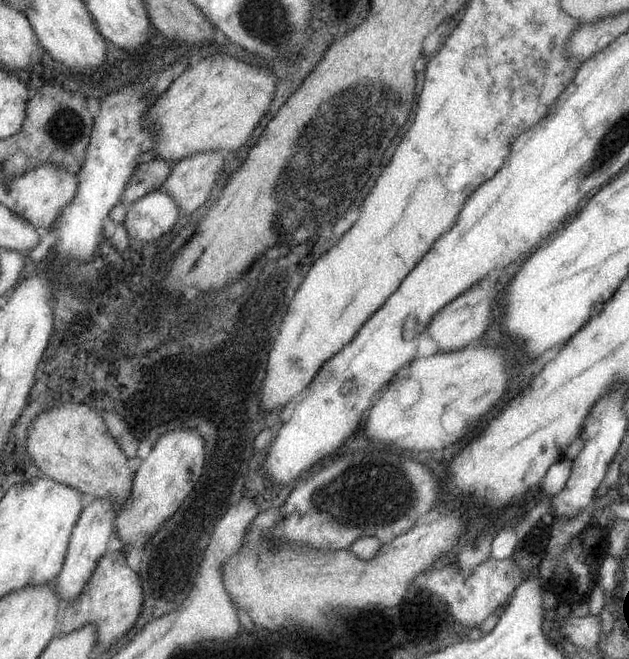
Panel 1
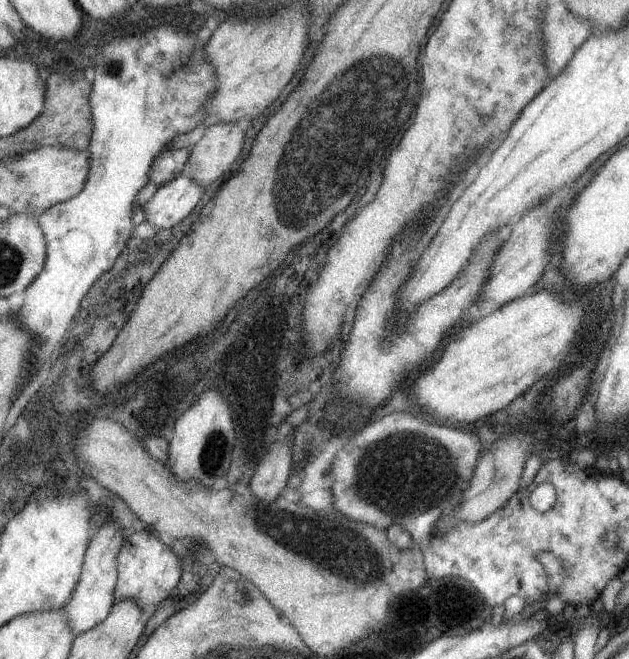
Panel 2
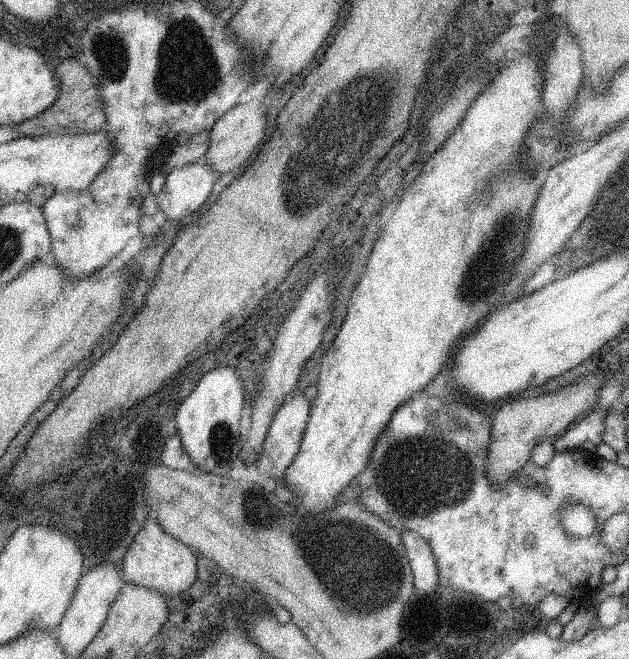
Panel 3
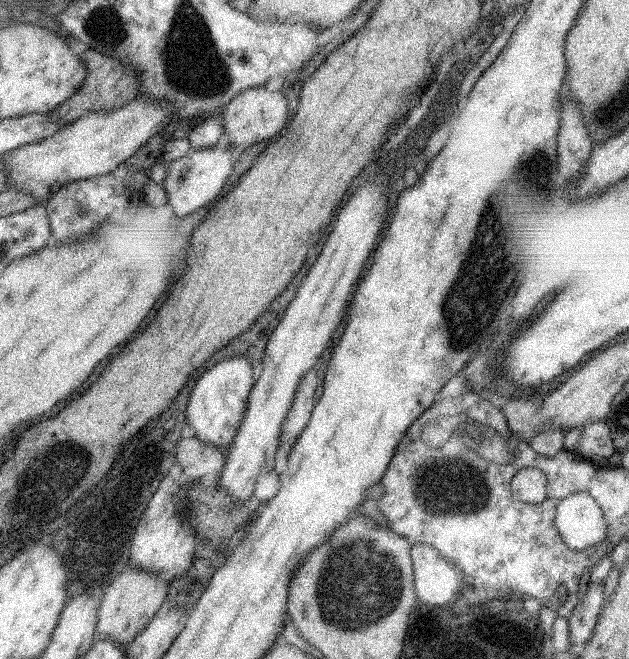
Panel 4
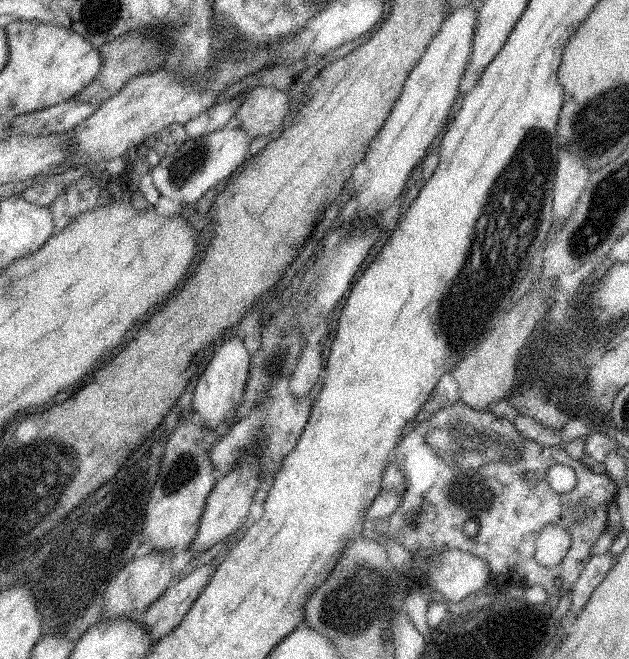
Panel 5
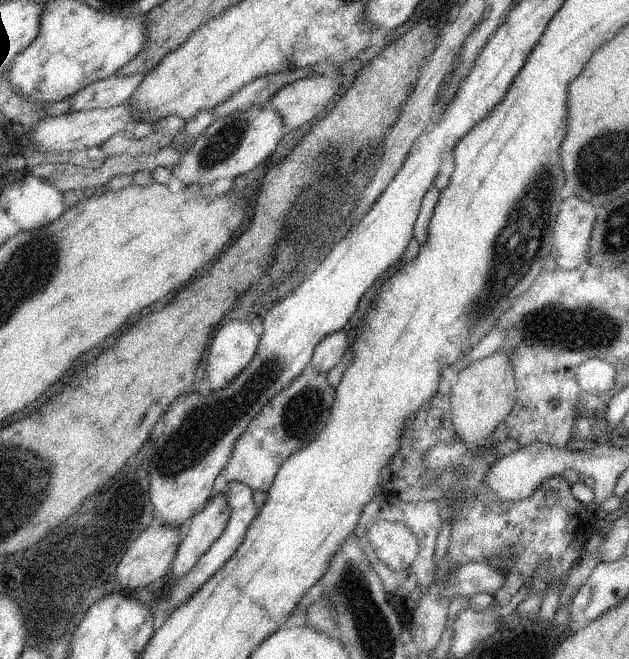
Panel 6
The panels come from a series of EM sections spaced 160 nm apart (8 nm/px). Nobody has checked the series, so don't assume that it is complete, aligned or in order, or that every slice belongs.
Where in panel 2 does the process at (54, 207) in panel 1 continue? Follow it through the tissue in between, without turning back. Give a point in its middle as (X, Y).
(29, 182)

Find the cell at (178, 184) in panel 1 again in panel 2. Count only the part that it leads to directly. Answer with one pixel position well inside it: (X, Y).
(220, 145)

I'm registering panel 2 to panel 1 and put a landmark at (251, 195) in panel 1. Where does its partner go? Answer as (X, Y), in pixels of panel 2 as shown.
(258, 179)

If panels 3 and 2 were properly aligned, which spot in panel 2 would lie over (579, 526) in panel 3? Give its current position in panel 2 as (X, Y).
(579, 531)

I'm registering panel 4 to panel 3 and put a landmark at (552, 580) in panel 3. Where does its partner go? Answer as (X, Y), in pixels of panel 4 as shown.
(550, 586)

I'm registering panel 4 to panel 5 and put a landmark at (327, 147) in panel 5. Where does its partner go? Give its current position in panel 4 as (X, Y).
(332, 145)

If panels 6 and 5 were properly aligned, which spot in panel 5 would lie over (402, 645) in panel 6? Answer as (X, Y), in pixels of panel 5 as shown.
(422, 634)

